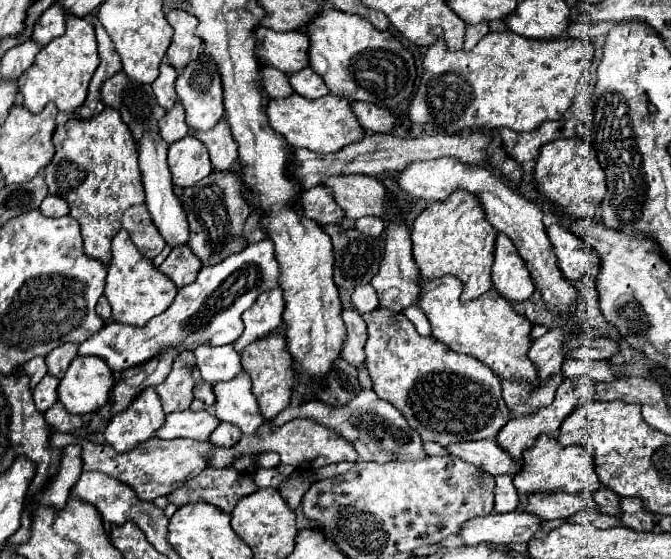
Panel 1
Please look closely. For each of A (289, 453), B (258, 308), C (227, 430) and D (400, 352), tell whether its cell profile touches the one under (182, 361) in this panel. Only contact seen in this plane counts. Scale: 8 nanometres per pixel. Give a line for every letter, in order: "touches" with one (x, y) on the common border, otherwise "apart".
A: apart
B: apart
C: apart
D: apart

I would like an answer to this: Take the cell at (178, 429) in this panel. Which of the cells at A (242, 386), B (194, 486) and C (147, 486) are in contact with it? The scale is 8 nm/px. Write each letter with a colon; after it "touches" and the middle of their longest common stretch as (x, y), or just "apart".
A: touches (217, 415)
B: apart
C: touches (181, 437)

